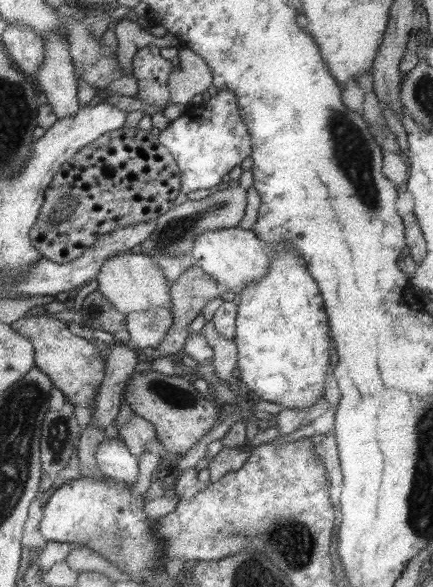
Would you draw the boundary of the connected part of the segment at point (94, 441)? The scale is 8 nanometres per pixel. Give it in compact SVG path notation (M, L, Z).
M89 422L84 429L81 429L79 439L77 440L77 457L83 464L83 477L94 477L94 479L103 479L105 475L99 470L96 463L97 450L99 444L105 440L105 430L99 426L93 426Z

